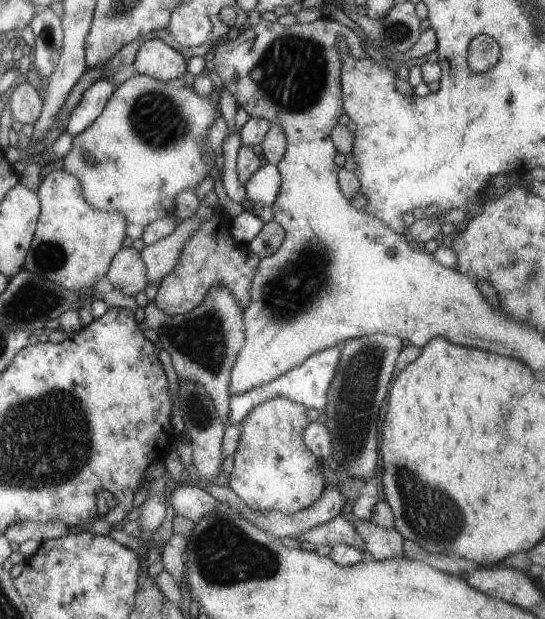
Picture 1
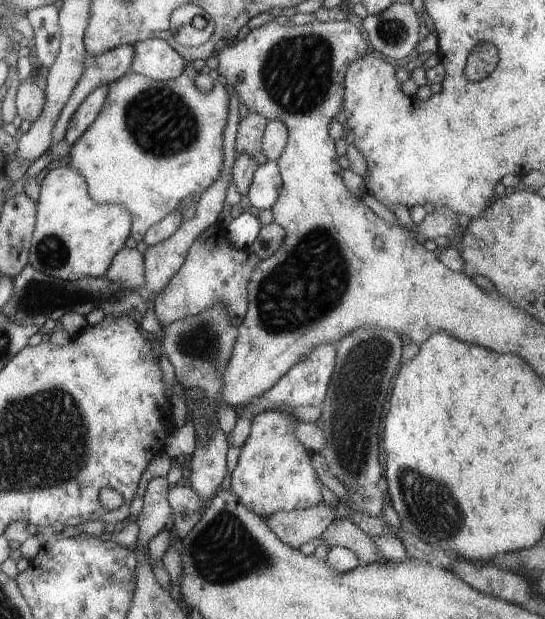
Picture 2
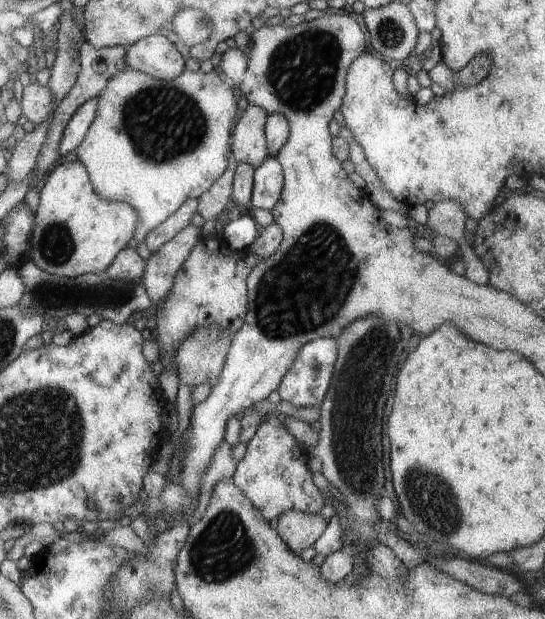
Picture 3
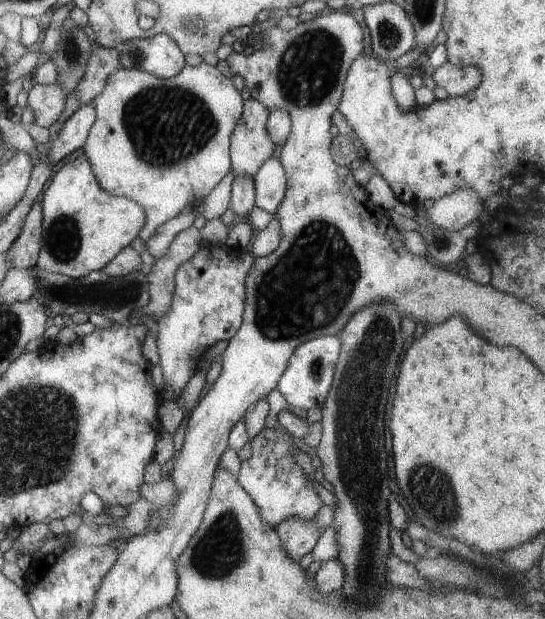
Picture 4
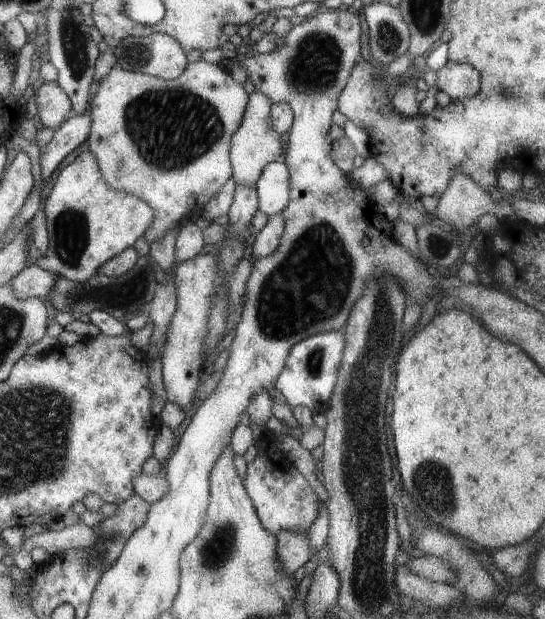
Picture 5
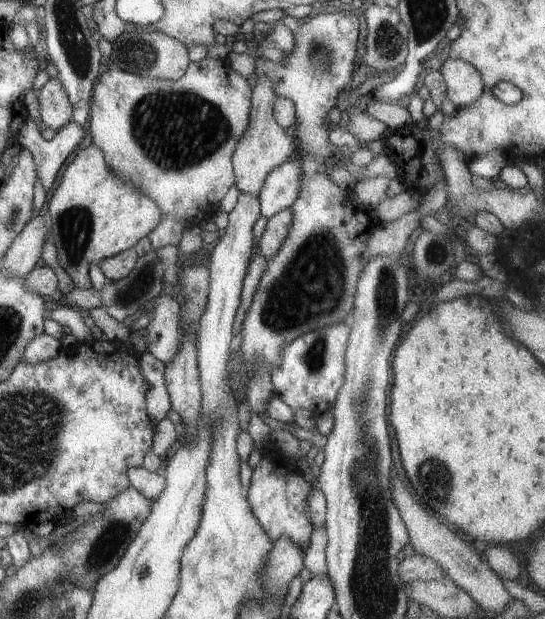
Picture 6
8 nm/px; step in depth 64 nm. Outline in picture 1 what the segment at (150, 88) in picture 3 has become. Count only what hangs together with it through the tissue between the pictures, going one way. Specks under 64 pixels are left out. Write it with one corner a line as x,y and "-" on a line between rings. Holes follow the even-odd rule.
144,75
131,76
113,90
113,94
96,120
72,140
71,150
63,157
63,169
81,184
87,204
97,210
115,210
125,216
125,235
138,240
143,228
174,211
174,198
182,191
193,189
209,176
210,160
205,160
207,134
215,121
219,91
205,98
185,84
182,77
162,82

